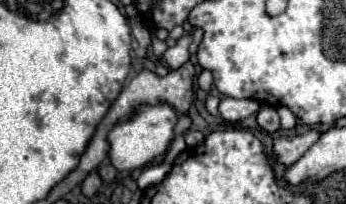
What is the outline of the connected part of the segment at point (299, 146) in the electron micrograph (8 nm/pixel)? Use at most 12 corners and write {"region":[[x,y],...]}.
{"region":[[309,130],[275,140],[277,160],[295,164],[321,132]]}

